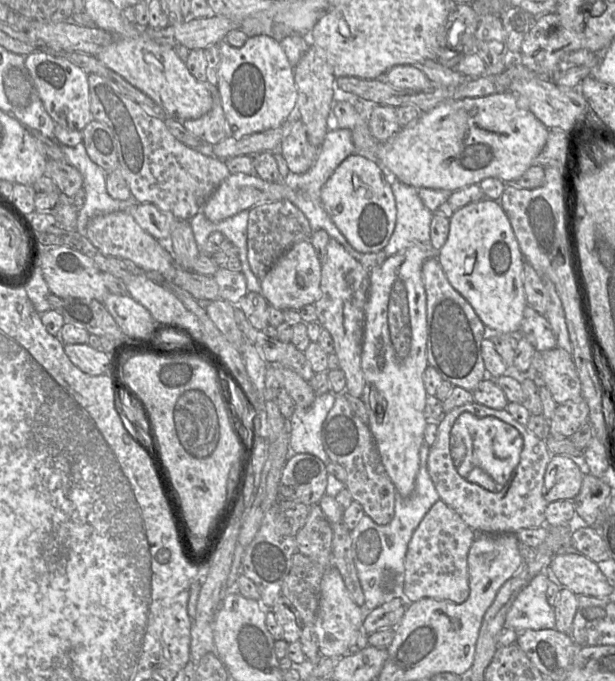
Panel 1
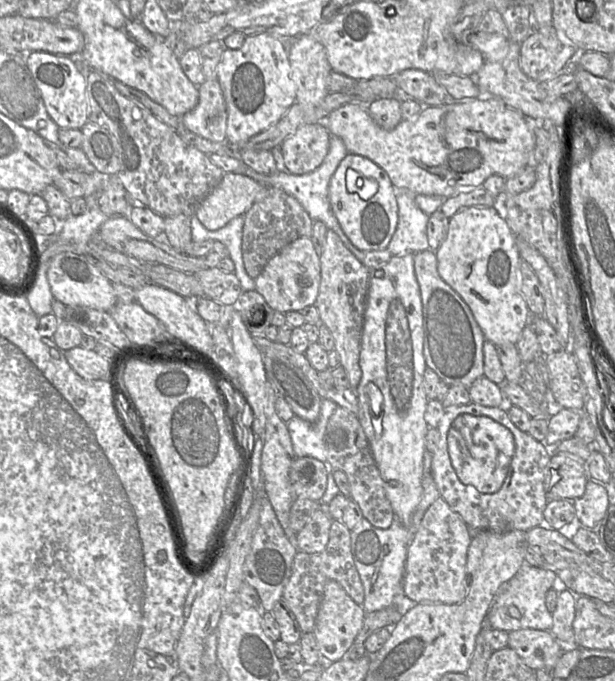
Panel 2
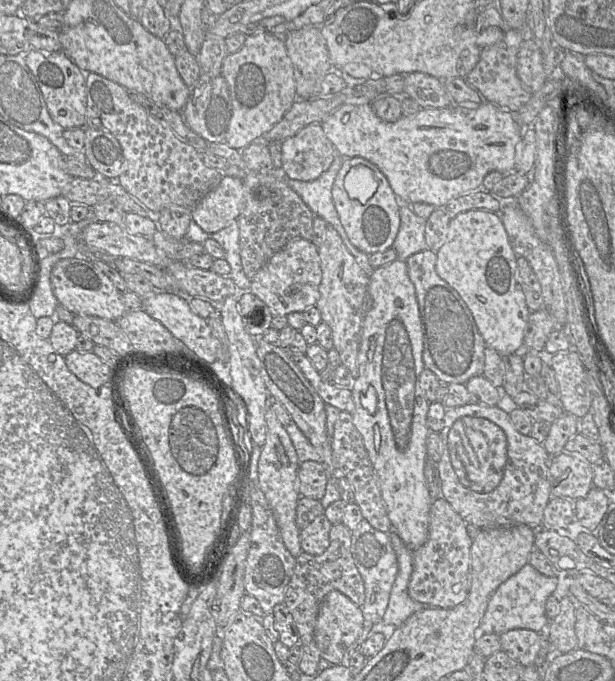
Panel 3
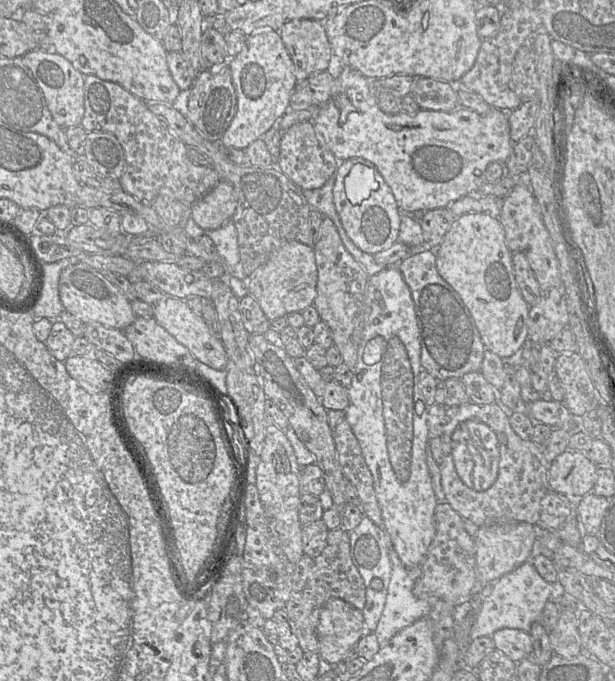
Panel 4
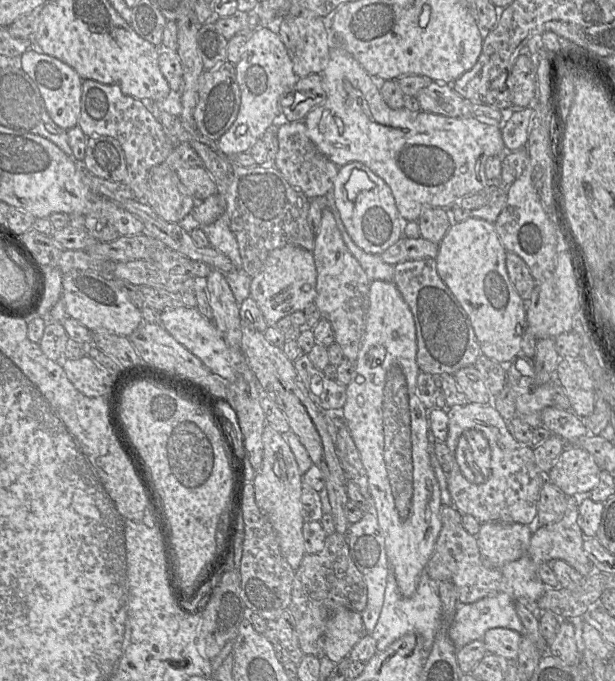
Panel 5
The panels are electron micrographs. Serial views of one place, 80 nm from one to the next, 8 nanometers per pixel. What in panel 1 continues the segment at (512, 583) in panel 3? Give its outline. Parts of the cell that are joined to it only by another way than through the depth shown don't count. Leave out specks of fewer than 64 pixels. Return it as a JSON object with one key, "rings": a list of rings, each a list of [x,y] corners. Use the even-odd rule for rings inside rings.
{"rings":[[[550,571],[542,572],[520,591],[506,614],[505,628],[511,628],[517,633],[555,628],[554,607],[549,605],[546,598],[551,579]]]}

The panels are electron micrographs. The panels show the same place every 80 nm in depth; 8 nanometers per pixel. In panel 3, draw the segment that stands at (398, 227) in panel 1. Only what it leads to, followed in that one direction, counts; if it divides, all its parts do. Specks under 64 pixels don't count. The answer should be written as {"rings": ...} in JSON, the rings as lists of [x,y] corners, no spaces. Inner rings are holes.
{"rings":[[[397,196],[400,207],[400,228],[393,243],[397,259],[406,260],[411,255],[428,248],[425,241],[426,220],[417,216],[411,205]]]}

